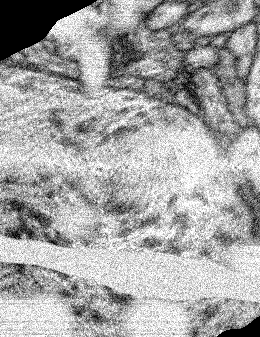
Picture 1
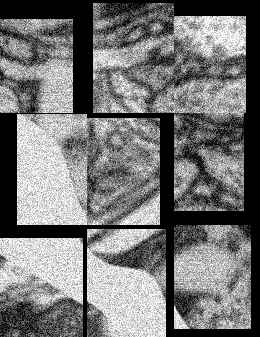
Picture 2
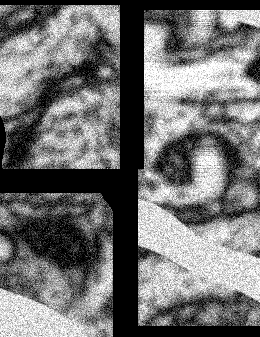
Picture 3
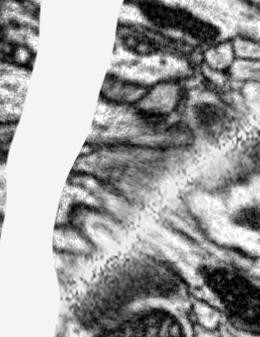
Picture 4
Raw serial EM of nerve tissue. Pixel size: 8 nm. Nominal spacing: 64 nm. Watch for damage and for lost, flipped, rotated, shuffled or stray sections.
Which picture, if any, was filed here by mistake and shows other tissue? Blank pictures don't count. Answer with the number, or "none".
1

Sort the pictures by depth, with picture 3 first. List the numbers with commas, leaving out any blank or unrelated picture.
3, 4, 2

